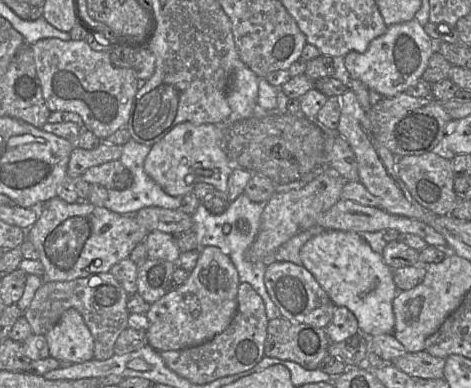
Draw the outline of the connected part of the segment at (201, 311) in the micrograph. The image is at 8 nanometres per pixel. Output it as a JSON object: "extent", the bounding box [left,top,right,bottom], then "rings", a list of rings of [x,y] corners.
{"extent":[146,246,238,351],"rings":[[[214,246],[199,249],[199,257],[187,280],[178,288],[168,291],[151,304],[146,316],[149,321],[148,344],[157,350],[174,351],[199,346],[223,332],[231,323],[237,311],[238,272],[230,258]]]}

